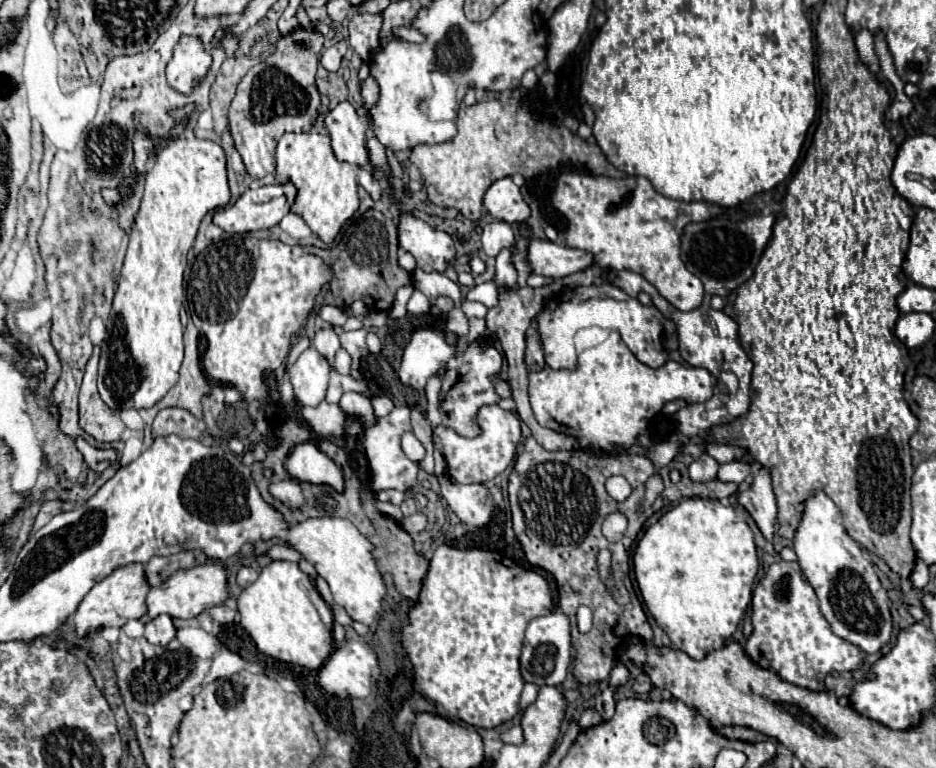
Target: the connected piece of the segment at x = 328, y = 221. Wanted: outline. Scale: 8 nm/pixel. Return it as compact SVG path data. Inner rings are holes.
M285 133L279 143L277 143L277 171L275 179L277 183L287 183L291 181L297 187L297 199L291 207L293 213L305 219L305 223L311 227L313 233L319 235L321 241L331 243L341 227L353 217L353 213L359 209L359 199L357 199L357 167L351 163L341 163L335 159L333 149L331 149L331 139L329 135L319 135L319 133Z

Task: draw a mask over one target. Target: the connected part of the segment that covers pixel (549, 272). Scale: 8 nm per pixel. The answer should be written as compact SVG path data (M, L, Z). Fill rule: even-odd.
M533 239L529 243L529 265L537 275L543 277L569 277L595 265L595 257L589 251L571 249L565 245L551 243L547 239Z

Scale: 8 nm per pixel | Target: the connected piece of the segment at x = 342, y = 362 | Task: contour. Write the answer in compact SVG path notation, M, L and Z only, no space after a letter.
M341 349L335 357L335 369L341 373L341 375L347 375L347 369L349 369L349 363L351 363L351 357L345 349Z

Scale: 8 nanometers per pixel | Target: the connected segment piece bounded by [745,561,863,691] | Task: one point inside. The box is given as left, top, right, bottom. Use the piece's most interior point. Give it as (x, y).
(790, 636)

